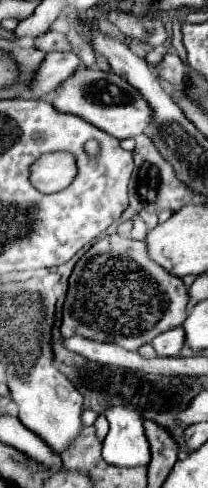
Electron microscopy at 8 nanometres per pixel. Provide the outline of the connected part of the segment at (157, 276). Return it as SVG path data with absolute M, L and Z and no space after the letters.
M120 235L120 253L112 249L112 243L108 237L94 243L84 257L78 259L78 263L72 269L72 275L68 279L68 291L66 301L62 305L62 323L60 333L64 337L72 337L74 333L104 341L104 343L116 343L124 349L136 351L140 345L150 343L158 333L164 333L166 329L174 329L184 323L188 317L188 289L182 283L180 277L172 277L170 273L164 273L162 267L154 265L150 261L146 243L136 241L130 237Z

